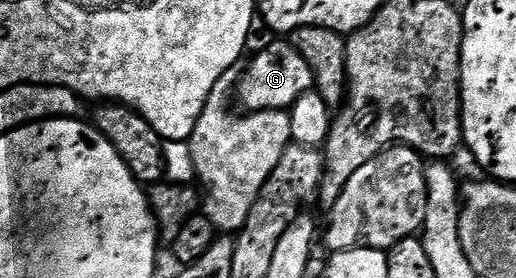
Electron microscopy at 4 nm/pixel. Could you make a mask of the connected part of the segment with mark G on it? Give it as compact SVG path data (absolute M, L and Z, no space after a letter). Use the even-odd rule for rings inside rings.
M274 39L267 49L262 49L250 61L246 73L241 74L240 80L236 86L236 97L240 102L241 108L251 113L259 113L260 111L268 111L269 109L289 110L296 103L296 99L300 99L306 93L313 93L316 89L316 78L312 67L308 67L308 59L304 59L304 55L300 55L300 51L296 51L296 47L286 39Z

